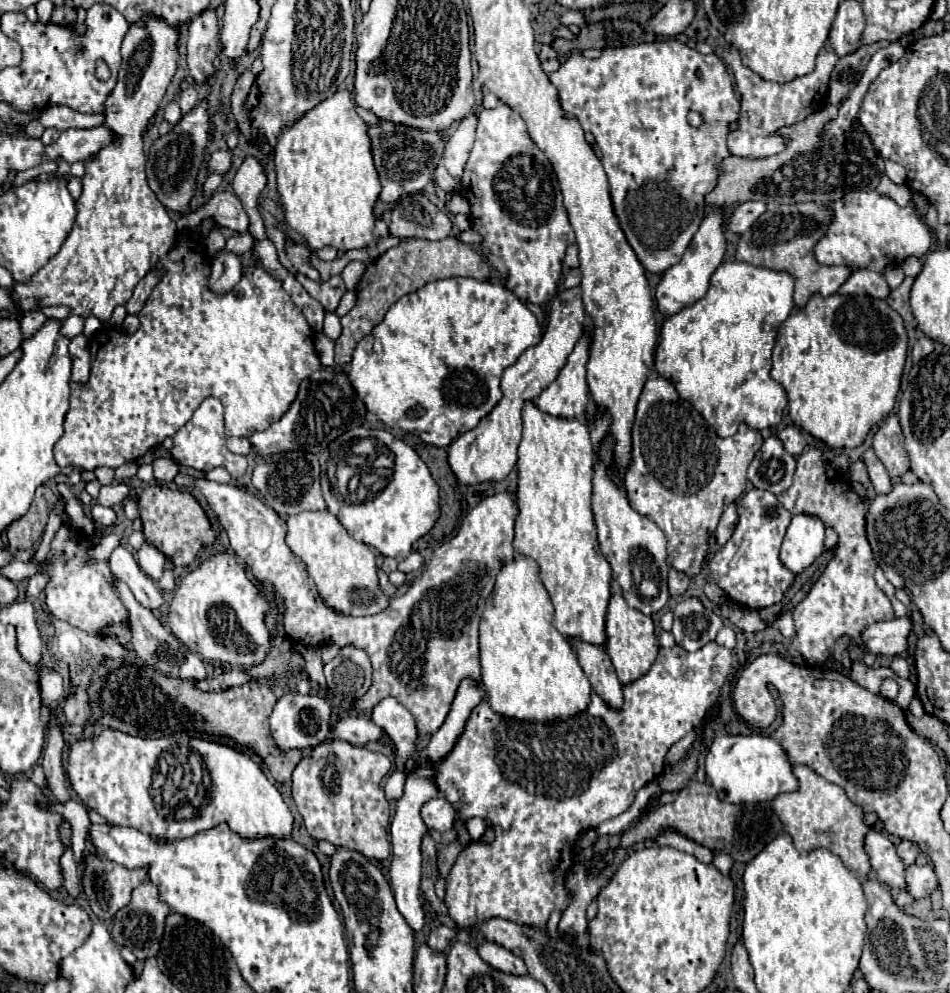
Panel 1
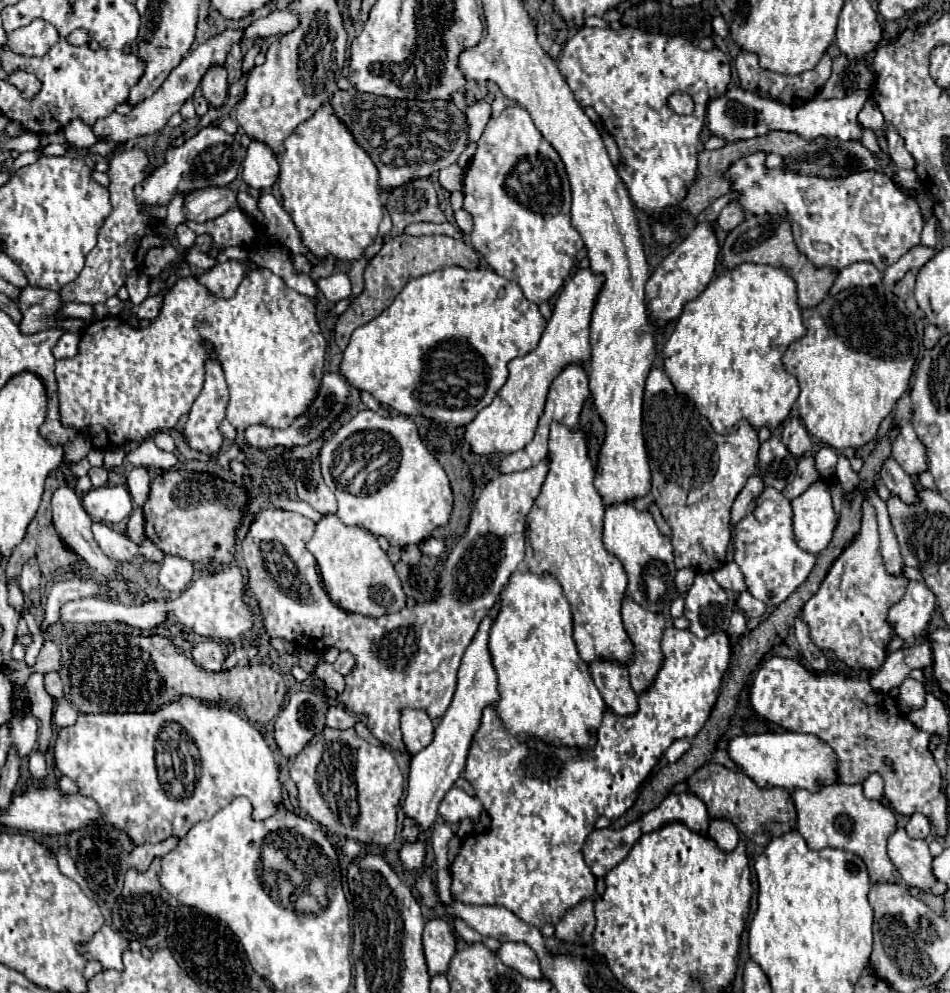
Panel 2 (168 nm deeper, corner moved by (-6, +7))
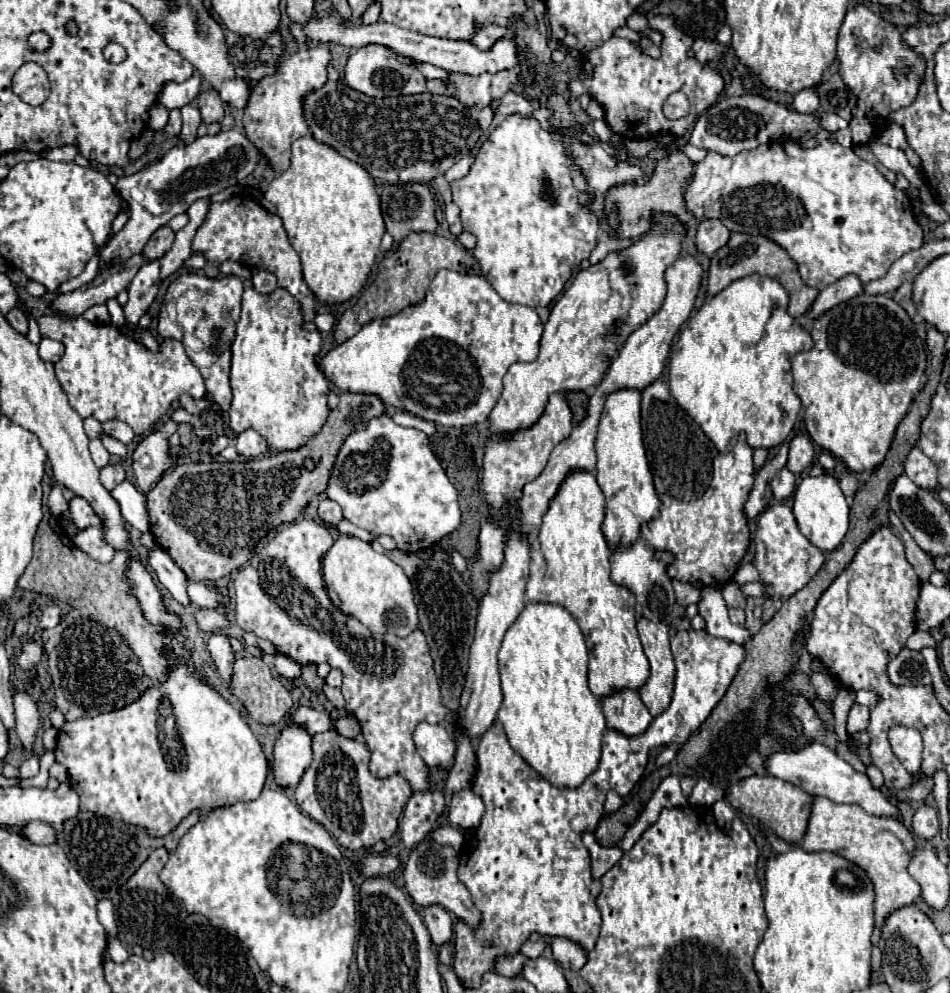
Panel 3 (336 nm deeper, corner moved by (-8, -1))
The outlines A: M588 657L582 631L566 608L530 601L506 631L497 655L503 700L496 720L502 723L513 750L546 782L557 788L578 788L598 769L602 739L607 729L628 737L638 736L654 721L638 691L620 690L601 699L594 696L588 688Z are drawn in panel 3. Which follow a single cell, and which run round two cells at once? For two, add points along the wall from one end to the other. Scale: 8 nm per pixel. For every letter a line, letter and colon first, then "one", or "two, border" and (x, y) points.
A: two, border (601, 699), (601, 710), (607, 728)

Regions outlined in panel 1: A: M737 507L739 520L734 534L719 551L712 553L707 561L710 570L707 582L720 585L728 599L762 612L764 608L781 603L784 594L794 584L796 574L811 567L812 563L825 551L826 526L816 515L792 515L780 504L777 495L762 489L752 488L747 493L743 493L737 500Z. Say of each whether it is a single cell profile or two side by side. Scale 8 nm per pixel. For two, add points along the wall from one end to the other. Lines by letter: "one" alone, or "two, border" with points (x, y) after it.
A: two, border (793, 515), (783, 534), (778, 556), (779, 560), (795, 574)

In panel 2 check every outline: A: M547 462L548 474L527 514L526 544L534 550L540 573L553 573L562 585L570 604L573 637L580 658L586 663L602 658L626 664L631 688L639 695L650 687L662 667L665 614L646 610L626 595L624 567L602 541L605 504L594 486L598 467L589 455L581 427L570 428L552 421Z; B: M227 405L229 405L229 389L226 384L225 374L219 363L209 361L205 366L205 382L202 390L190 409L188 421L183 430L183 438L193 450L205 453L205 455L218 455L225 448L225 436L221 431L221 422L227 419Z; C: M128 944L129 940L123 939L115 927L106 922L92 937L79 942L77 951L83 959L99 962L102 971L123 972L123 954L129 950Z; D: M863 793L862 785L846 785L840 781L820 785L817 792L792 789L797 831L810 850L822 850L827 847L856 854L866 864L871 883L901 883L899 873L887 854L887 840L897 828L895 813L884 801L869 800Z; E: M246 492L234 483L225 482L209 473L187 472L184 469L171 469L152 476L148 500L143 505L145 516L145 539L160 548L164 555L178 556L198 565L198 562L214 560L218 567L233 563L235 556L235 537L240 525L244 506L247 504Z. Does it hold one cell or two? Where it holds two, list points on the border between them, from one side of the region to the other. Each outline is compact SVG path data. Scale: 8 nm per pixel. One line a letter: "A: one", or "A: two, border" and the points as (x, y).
A: two, border (625, 594), (620, 605), (620, 616), (631, 647), (630, 659), (625, 663)
B: one
C: one
D: one
E: one

